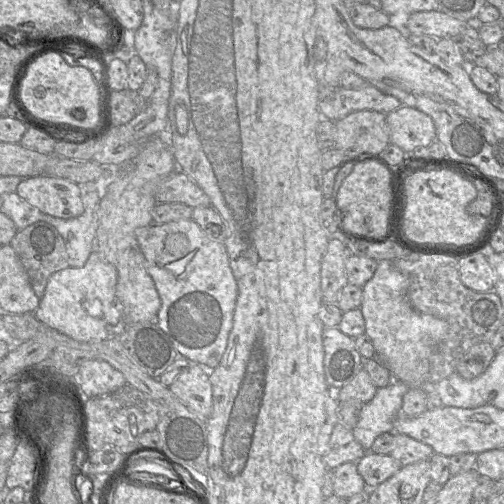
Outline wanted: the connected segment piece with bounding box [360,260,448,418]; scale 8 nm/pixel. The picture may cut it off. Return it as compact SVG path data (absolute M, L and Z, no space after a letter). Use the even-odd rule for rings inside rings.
M378 261L373 277L362 287L360 305L365 321L365 334L369 336L378 358L390 371L393 380L409 387L402 400L401 413L413 418L426 409L427 393L421 386L427 382L430 356L448 332L444 319L416 311L408 301L408 279L392 261Z

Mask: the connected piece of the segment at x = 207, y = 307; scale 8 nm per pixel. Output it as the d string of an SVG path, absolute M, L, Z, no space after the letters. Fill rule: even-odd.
M193 219L151 223L136 229L135 237L161 299L157 325L169 337L179 355L197 364L216 368L227 347L238 296L237 282L224 242L208 236ZM191 251L196 252L195 256L181 275L175 276L165 269L165 265Z

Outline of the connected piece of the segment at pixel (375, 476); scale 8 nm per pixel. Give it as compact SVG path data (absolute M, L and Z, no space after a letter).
M368 452L358 462L357 470L365 481L367 488L372 489L393 476L401 465L391 456Z

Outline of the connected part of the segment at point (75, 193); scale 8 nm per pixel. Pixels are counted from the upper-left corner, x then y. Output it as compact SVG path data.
M46 174L23 179L15 191L40 212L62 219L80 216L84 211L78 184Z

